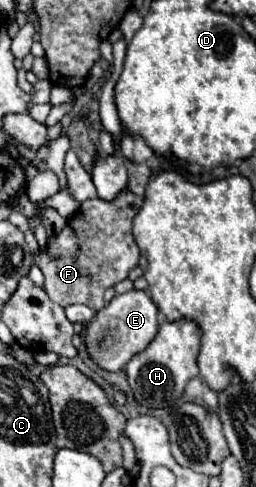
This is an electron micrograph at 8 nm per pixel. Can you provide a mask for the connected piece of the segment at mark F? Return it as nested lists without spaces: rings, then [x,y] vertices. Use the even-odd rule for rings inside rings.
[[[124,193],[114,201],[88,199],[58,235],[48,237],[46,247],[38,247],[34,263],[44,273],[44,291],[50,301],[60,307],[72,303],[84,303],[96,311],[104,307],[104,291],[126,279],[138,265],[140,253],[130,229],[140,207],[142,199],[134,193]]]

